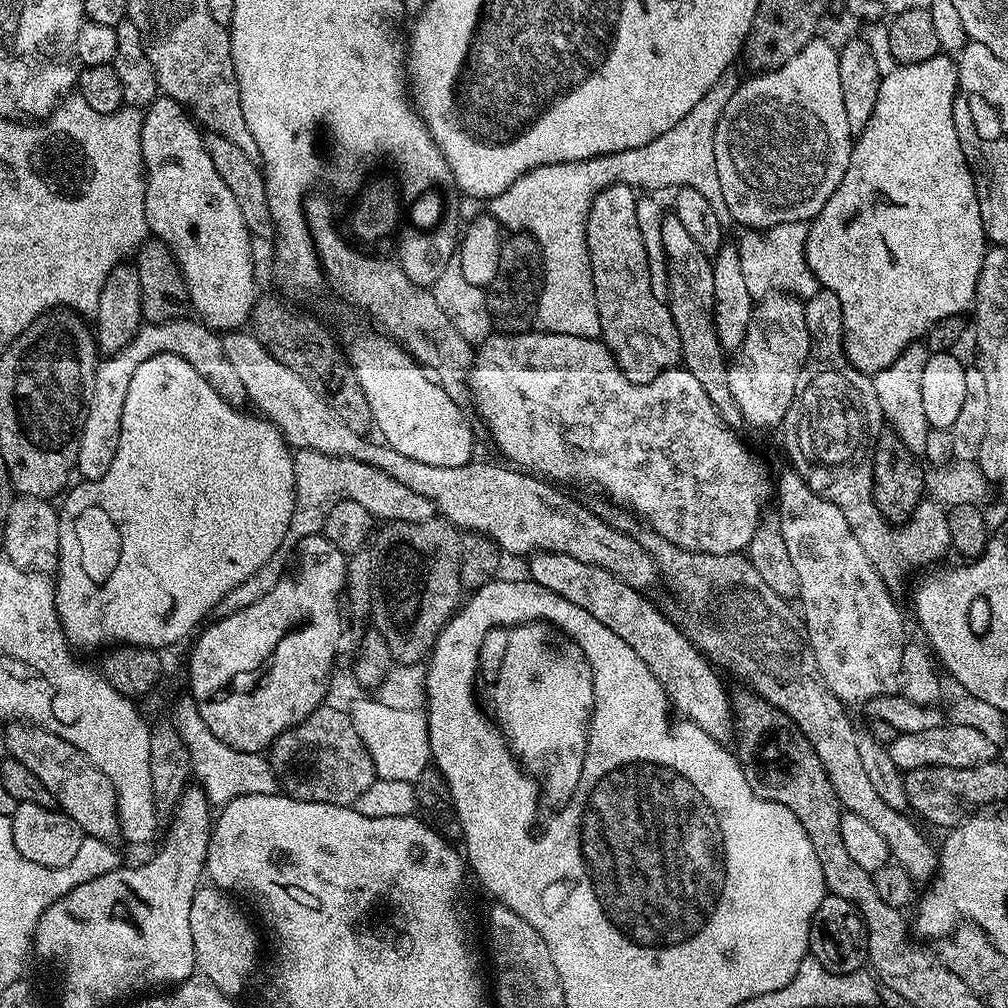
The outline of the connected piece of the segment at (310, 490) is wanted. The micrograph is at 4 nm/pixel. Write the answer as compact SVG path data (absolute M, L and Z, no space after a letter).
M302 448L293 455L292 461L296 471L296 505L290 518L290 530L286 530L286 538L282 538L282 546L273 554L270 562L266 562L262 570L250 574L246 582L234 586L234 590L230 590L226 598L222 598L218 609L220 616L229 616L238 610L246 610L246 606L254 606L254 602L266 598L266 594L270 594L270 590L274 590L274 586L285 575L284 559L287 558L288 551L290 556L293 550L299 549L302 538L317 535L323 529L330 510L334 510L338 502L343 500L358 502L358 506L366 506L366 510L370 510L370 514L380 522L401 520L404 523L417 523L437 515L436 507L432 505L430 498L414 494L410 486L402 486L402 482L390 478L390 474L361 460L331 456Z

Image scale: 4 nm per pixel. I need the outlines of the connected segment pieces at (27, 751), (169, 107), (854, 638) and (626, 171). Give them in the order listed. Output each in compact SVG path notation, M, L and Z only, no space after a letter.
M12 722L8 729L3 729L8 747L7 755L11 759L22 762L26 770L30 770L42 781L42 786L50 790L55 798L59 811L64 812L83 830L85 836L115 841L121 835L120 812L116 808L116 787L70 742L58 738L58 734L50 734L50 730L37 728L27 722Z
M163 94L157 95L144 112L140 141L146 169L148 230L155 239L170 246L188 287L191 311L195 313L200 323L217 333L243 329L249 323L252 307L256 305L258 299L256 260L252 257L254 238L249 234L246 222L242 222L242 210L238 210L234 194L230 194L226 182L218 178L214 162L210 162L210 154L204 145L204 136L197 121L177 100L171 100Z
M795 470L787 471L781 474L780 480L778 476L775 481L774 496L775 499L780 499L778 523L782 530L782 538L786 538L786 550L790 550L790 562L794 562L794 566L798 570L798 582L800 583L798 608L802 613L804 631L808 633L808 641L814 650L814 662L818 662L818 670L822 674L826 686L845 706L856 706L856 696L866 698L864 697L864 690L876 692L880 696L897 695L901 691L900 667L902 666L902 652L906 643L906 636L904 636L904 616L900 613L899 606L892 601L895 600L893 593L888 591L887 586L882 582L882 578L874 570L870 558L866 558L866 553L862 551L858 538L854 538L854 534L850 534L850 525L843 517L842 510L838 510L838 506L834 506L834 502L826 502L826 498L814 494L814 490L810 490L810 486Z
M735 67L727 68L722 74L722 78L718 78L718 82L714 82L714 86L710 86L710 90L706 90L702 102L698 102L698 106L694 106L694 110L690 110L690 114L686 114L686 118L682 118L682 122L678 122L678 126L670 126L670 130L666 130L666 134L654 138L654 142L646 142L646 146L638 146L634 150L602 154L589 160L538 166L534 170L522 174L522 178L518 178L509 188L502 190L502 194L487 201L487 215L493 216L509 233L524 233L534 237L536 245L540 247L542 283L540 300L536 304L536 318L543 331L570 334L591 340L597 339L600 335L598 306L592 285L592 263L586 242L586 222L592 200L603 188L608 188L611 184L628 184L637 190L693 188L698 190L698 194L706 197L706 202L710 202L710 206L714 206L714 210L719 216L722 218L728 216L726 202L722 198L722 186L718 183L718 166L714 166L714 130L718 126L718 118L722 114L722 110L726 110L726 102L736 93L736 87L742 82L742 76L739 76L736 71Z

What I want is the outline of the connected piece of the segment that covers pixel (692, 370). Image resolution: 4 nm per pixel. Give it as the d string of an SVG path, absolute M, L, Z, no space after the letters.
M681 280L671 283L668 305L671 310L671 318L678 329L683 367L701 383L702 390L706 390L706 395L710 398L710 402L714 404L714 410L718 410L722 422L733 430L739 429L742 424L742 417L736 399L730 394L726 354L717 338L715 325L711 320L709 311Z

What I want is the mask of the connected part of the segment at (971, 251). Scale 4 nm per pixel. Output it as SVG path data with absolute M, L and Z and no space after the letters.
M941 54L926 62L917 64L901 64L892 72L883 73L878 90L877 102L874 105L870 120L865 128L855 137L850 166L846 174L842 174L842 182L838 182L838 190L830 194L826 206L808 224L806 238L806 262L816 275L820 288L829 288L842 302L842 322L844 323L844 357L859 372L875 374L882 371L902 350L927 337L928 330L947 316L958 316L968 311L976 303L976 287L982 270L982 262L986 251L986 241L982 230L982 214L978 210L978 194L976 183L972 177L970 166L962 154L962 146L958 146L958 134L954 131L954 110L952 103L958 95L960 83L955 59L951 55Z

